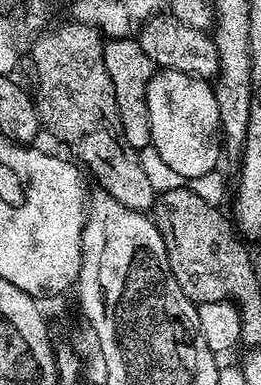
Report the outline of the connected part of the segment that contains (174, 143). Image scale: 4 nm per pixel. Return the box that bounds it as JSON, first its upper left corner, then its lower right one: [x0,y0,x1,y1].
[147,69,221,180]

